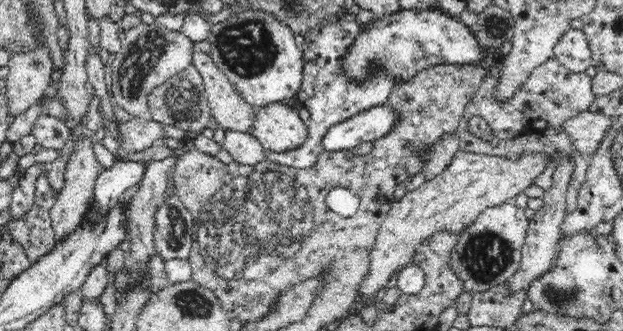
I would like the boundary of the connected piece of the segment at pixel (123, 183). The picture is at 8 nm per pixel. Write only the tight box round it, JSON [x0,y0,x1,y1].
[85,161,144,227]

